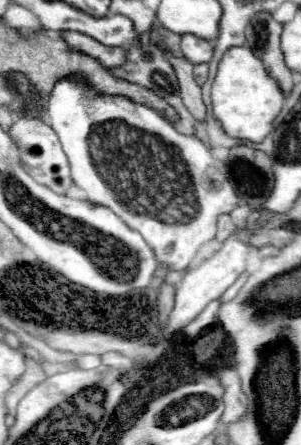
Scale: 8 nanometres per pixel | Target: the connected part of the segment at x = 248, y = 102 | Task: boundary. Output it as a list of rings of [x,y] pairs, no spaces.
[[[233,47],[223,55],[211,87],[211,105],[215,119],[221,123],[223,131],[229,137],[261,143],[273,131],[273,121],[279,115],[283,103],[285,95],[265,73],[261,61],[253,57],[253,51],[249,47]]]

